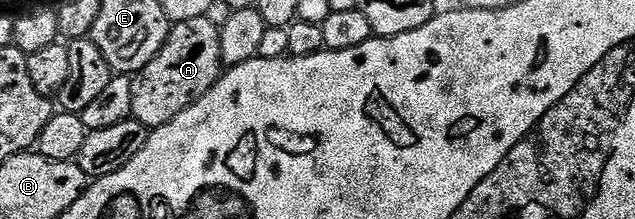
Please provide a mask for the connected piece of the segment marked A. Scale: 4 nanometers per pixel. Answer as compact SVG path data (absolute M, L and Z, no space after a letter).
M207 18L182 20L175 23L168 33L168 42L132 78L134 104L132 118L143 126L155 128L174 120L178 112L190 108L216 83L222 73L220 61L220 28Z

